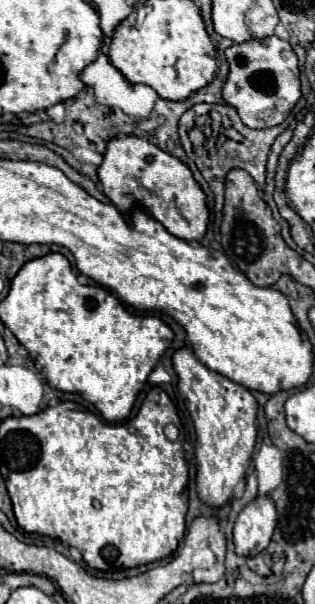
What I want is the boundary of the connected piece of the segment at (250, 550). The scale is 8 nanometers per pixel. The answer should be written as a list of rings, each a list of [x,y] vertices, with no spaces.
[[[255,498],[235,520],[233,546],[237,556],[257,556],[263,552],[273,536],[277,512],[271,498]]]

